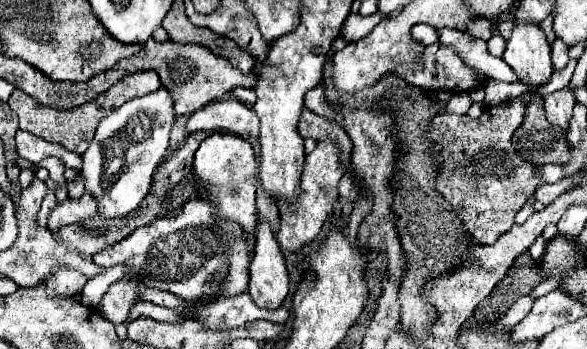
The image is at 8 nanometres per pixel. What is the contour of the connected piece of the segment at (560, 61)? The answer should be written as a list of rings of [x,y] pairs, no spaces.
[[[555,39],[551,47],[553,47],[553,67],[555,69],[563,69],[569,63],[569,57],[567,57],[567,49],[569,47],[561,39]]]

